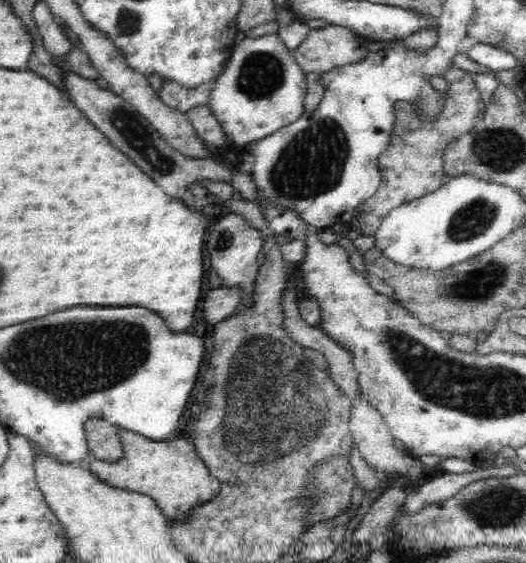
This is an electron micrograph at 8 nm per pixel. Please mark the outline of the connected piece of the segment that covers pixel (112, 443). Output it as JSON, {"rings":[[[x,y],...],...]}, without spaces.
{"rings":[[[91,417],[84,425],[84,433],[91,459],[118,461],[123,456],[118,429],[98,417]]]}

